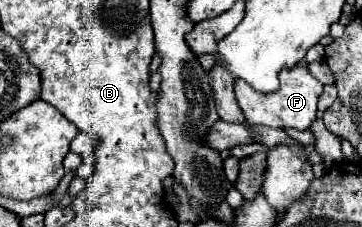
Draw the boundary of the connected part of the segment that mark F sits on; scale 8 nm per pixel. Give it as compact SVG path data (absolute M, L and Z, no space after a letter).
M295 65L289 69L279 71L281 87L273 93L259 93L251 85L247 85L243 79L235 79L235 95L239 101L239 107L249 123L267 125L267 127L295 127L295 129L309 129L311 123L317 117L317 99L323 91L323 83L317 81L305 65Z

